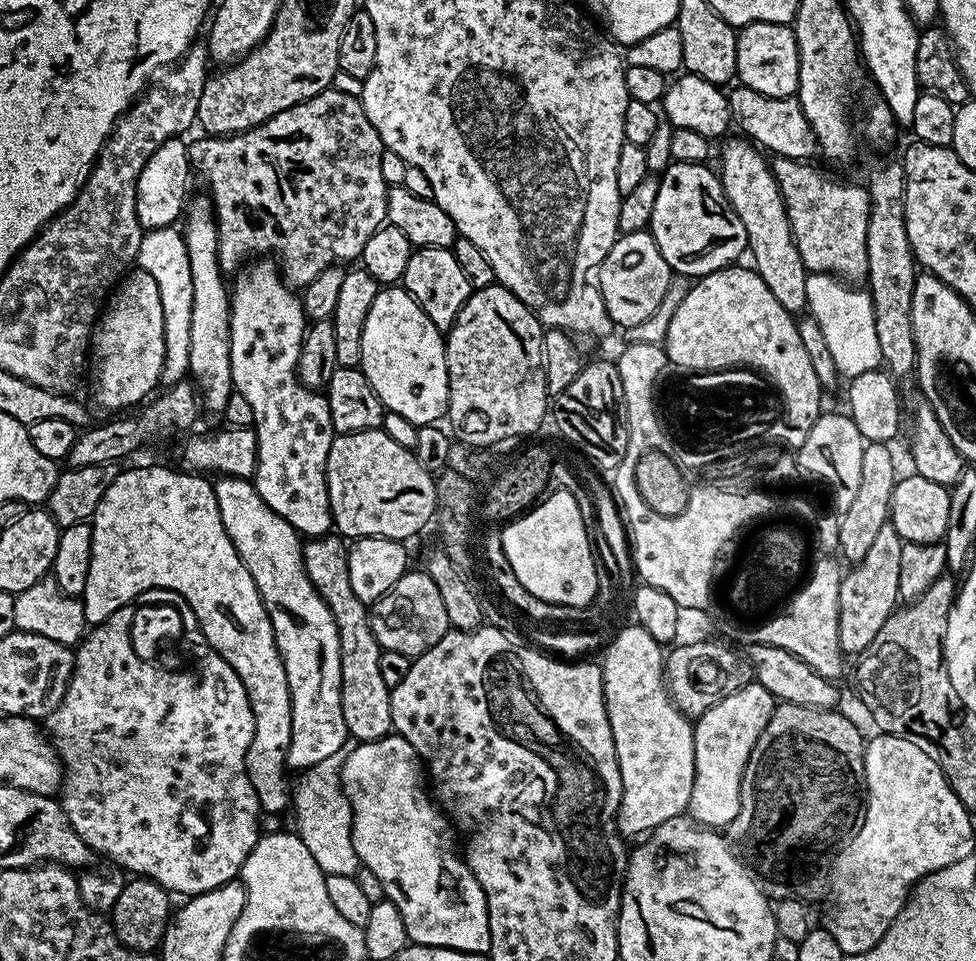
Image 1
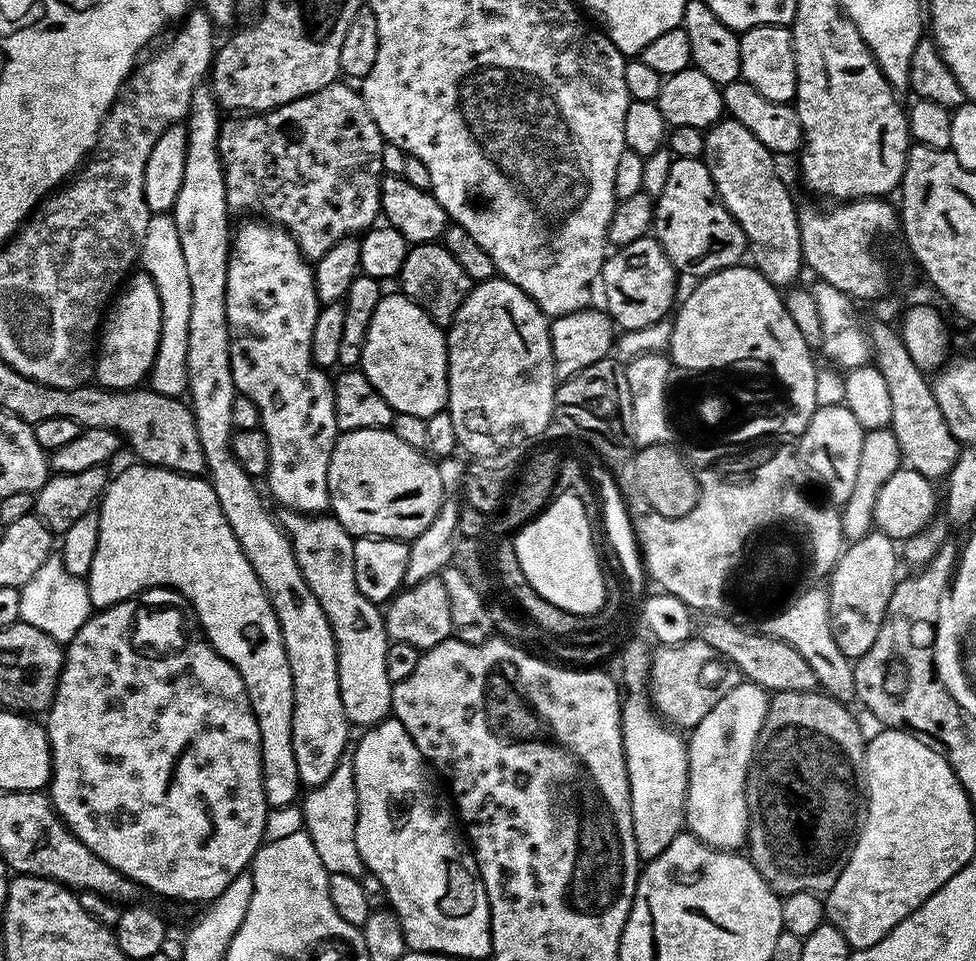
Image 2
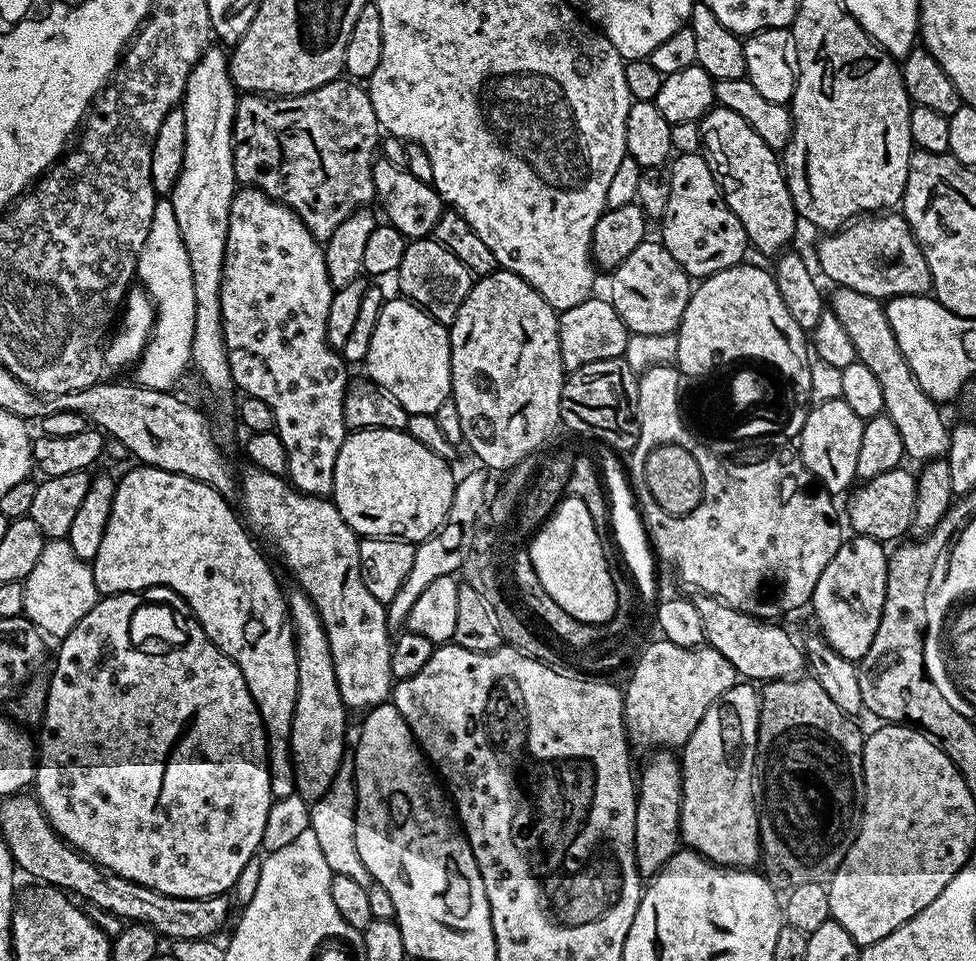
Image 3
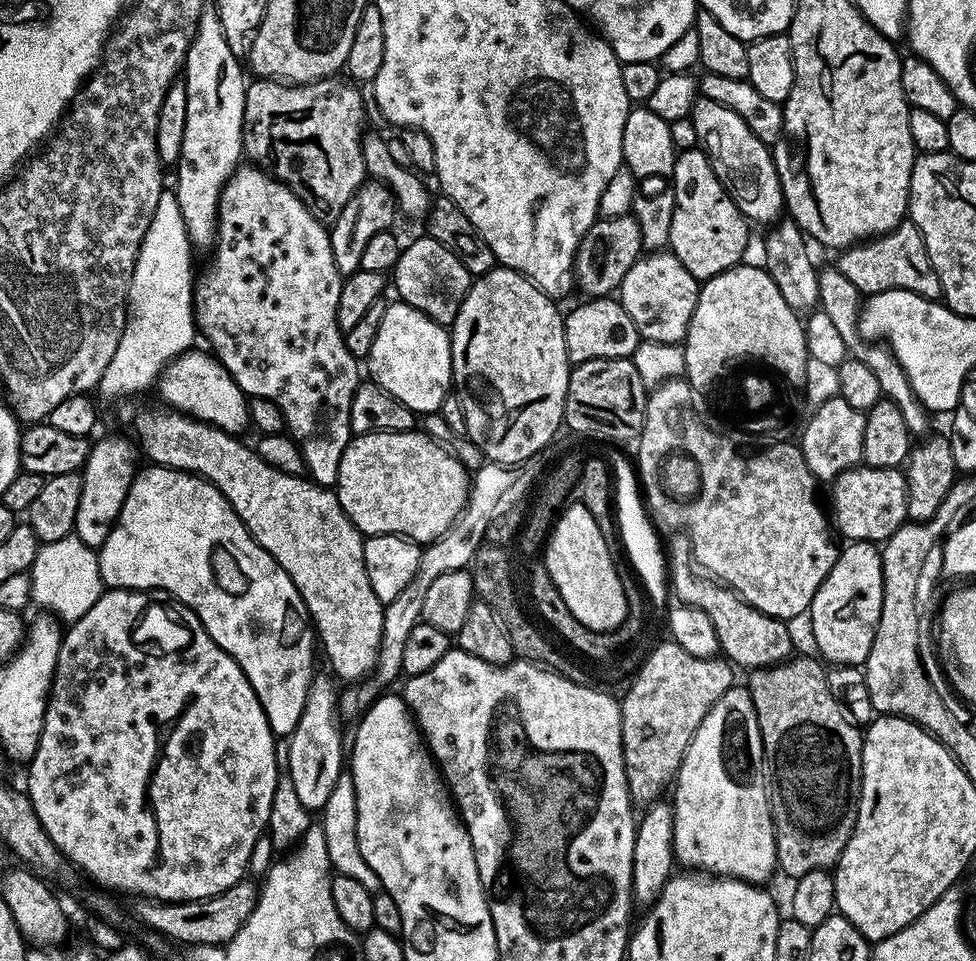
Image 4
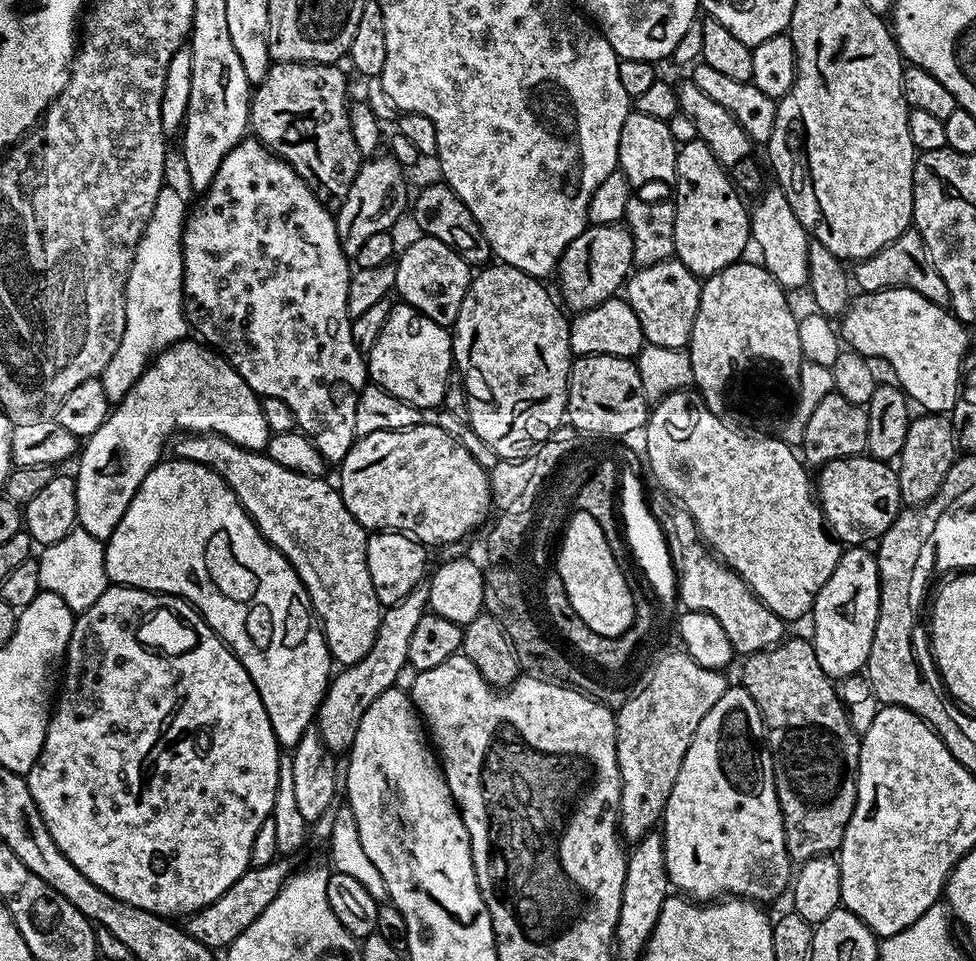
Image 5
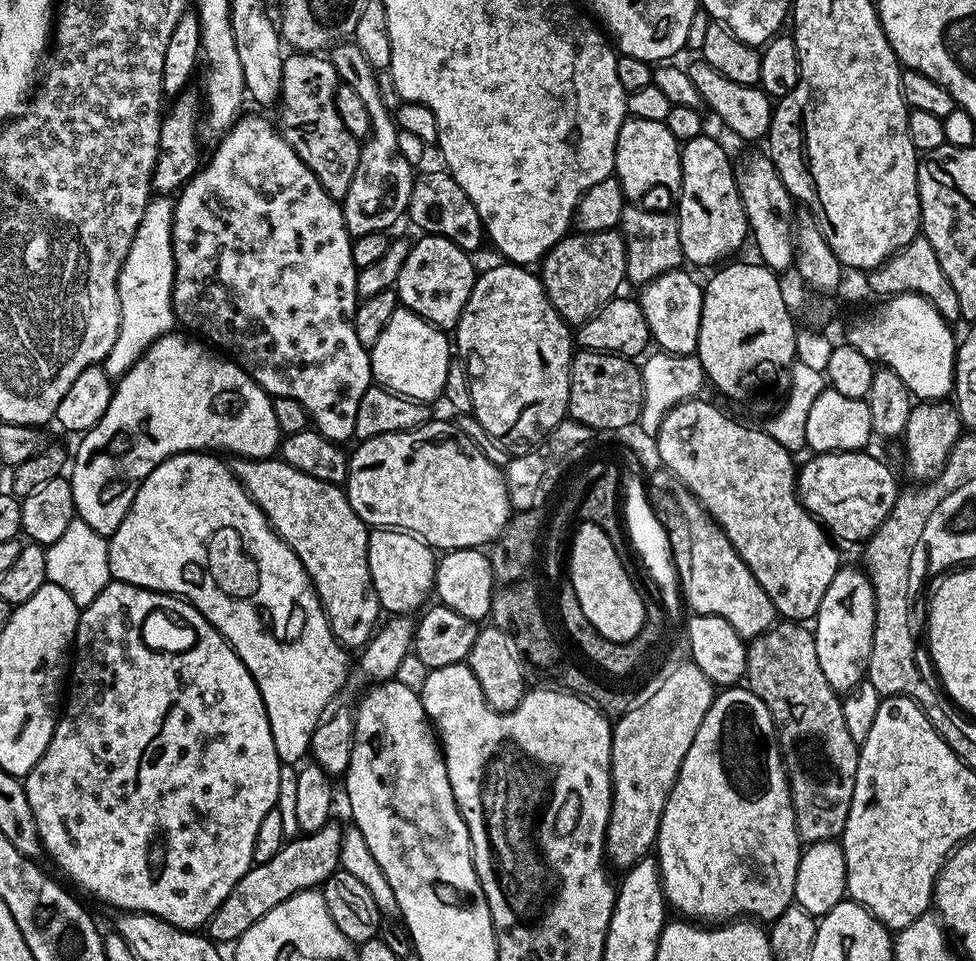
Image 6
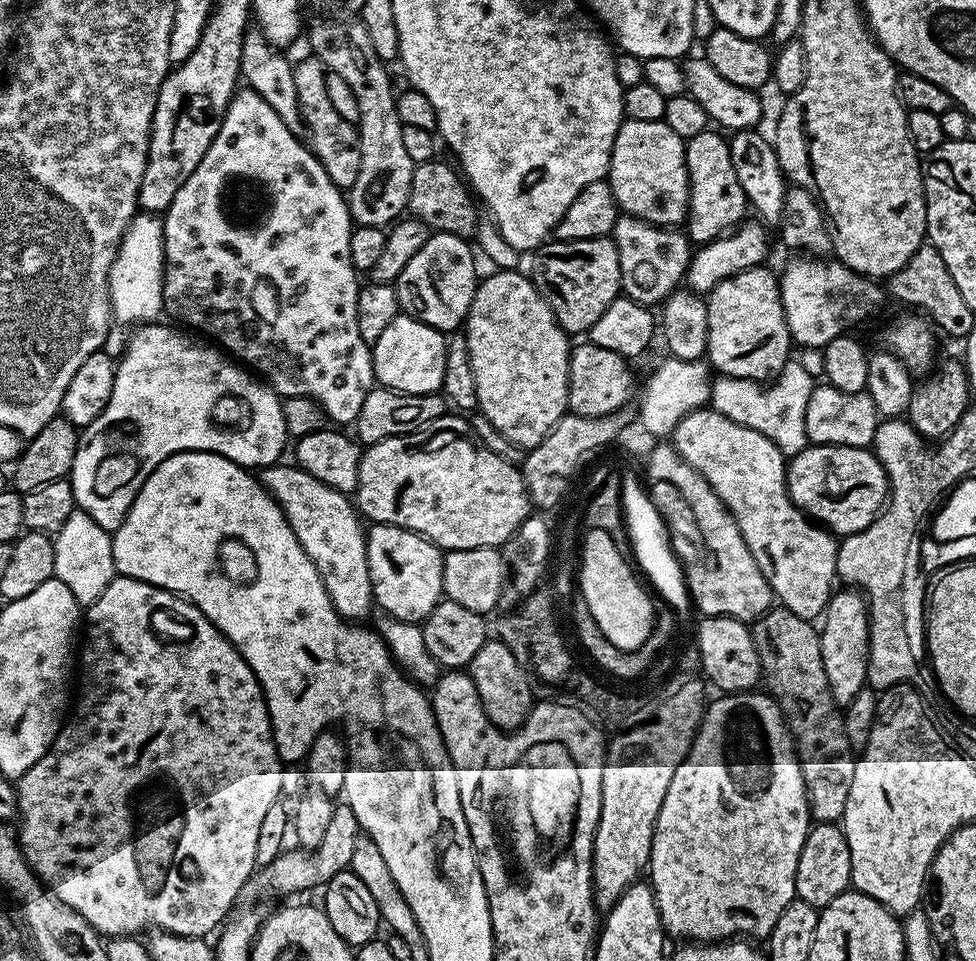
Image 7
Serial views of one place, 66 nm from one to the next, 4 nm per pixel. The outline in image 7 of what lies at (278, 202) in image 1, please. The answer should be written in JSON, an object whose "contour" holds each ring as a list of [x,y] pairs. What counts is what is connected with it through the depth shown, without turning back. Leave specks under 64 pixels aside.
{"contour":[[[308,54],[305,60],[295,61],[292,73],[294,90],[300,103],[300,119],[304,122],[306,136],[309,136],[307,139],[310,141],[312,153],[326,170],[326,174],[335,182],[337,188],[350,190],[358,178],[358,166],[362,166],[360,134],[357,125],[346,122],[346,118],[342,118],[338,110],[334,110],[326,94],[325,71],[324,63],[315,54]]]}

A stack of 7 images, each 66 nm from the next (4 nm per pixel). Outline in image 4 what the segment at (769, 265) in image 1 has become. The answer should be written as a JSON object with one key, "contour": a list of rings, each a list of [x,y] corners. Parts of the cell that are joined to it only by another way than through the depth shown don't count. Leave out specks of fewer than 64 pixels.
{"contour":[[[703,95],[694,102],[690,119],[697,145],[708,156],[716,177],[724,181],[724,189],[736,203],[744,219],[753,225],[771,226],[777,223],[785,215],[786,205],[769,145],[762,143],[754,130],[750,130],[750,126],[746,126],[746,122],[742,122],[742,118],[734,114],[734,110]]]}

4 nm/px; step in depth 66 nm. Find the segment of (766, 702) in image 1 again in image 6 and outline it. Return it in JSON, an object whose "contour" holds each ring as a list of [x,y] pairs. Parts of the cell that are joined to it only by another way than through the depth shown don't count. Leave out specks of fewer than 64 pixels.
{"contour":[[[728,686],[712,701],[698,734],[686,750],[686,758],[676,776],[676,784],[664,807],[660,829],[656,835],[654,855],[660,866],[660,883],[664,885],[664,899],[677,908],[681,917],[692,922],[731,922],[737,918],[759,918],[764,922],[777,920],[786,909],[794,904],[794,878],[798,874],[798,862],[802,841],[796,829],[796,811],[792,805],[792,791],[788,788],[788,773],[784,771],[784,758],[780,755],[778,729],[772,720],[770,710],[762,698],[758,698],[746,686]]]}

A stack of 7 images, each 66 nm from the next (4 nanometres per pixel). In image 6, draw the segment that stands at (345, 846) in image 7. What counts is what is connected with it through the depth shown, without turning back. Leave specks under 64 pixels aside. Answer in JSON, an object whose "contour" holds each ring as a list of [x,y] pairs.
{"contour":[[[329,822],[322,826],[322,830],[289,839],[280,847],[278,854],[270,858],[270,862],[253,864],[248,873],[234,886],[234,890],[226,894],[222,906],[218,906],[218,910],[208,920],[207,935],[216,942],[235,942],[247,928],[254,926],[254,922],[270,914],[274,906],[286,902],[286,898],[300,891],[319,889],[340,868],[343,837],[344,828],[336,825],[336,822]]]}

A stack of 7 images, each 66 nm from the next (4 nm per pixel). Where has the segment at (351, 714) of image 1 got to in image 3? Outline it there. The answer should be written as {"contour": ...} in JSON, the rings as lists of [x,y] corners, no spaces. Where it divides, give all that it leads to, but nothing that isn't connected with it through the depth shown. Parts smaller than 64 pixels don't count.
{"contour":[[[245,467],[245,472],[240,476],[240,504],[243,519],[247,527],[261,541],[269,540],[276,547],[278,555],[284,559],[286,567],[292,571],[292,576],[297,580],[299,591],[305,592],[312,599],[312,604],[318,610],[324,633],[328,635],[330,654],[334,662],[334,674],[338,682],[340,697],[345,709],[364,708],[371,710],[389,699],[394,687],[392,671],[390,670],[390,654],[392,653],[392,640],[388,631],[387,607],[370,590],[366,590],[366,582],[362,582],[360,569],[360,541],[342,514],[331,499],[323,496],[307,496],[293,488],[284,476],[266,474],[266,470]]]}

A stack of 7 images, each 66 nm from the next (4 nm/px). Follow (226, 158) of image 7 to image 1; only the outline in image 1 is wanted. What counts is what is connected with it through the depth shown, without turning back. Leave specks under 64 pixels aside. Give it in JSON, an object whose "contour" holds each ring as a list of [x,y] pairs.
{"contour":[[[248,262],[230,284],[230,370],[232,386],[246,397],[254,410],[256,429],[256,474],[254,483],[262,502],[274,510],[301,537],[327,536],[333,531],[332,507],[328,497],[328,455],[333,430],[327,395],[301,384],[296,374],[298,354],[306,331],[303,299],[286,283],[283,275],[268,262]]]}

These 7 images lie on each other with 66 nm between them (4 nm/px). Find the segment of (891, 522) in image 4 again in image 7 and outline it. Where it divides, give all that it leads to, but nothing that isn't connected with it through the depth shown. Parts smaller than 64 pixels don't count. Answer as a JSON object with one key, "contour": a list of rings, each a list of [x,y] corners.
{"contour":[[[809,443],[787,466],[788,493],[797,508],[840,538],[873,524],[890,495],[888,475],[868,448]]]}

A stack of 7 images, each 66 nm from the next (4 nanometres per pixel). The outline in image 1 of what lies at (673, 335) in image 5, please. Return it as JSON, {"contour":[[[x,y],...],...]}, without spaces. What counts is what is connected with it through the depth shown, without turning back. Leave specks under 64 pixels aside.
{"contour":[[[651,231],[617,235],[614,246],[598,269],[600,293],[613,325],[620,327],[621,324],[621,329],[627,330],[638,326],[638,322],[646,322],[646,318],[662,306],[662,298],[666,298],[673,275],[672,267],[666,258],[662,258],[662,250],[658,250],[658,242],[654,242]]]}

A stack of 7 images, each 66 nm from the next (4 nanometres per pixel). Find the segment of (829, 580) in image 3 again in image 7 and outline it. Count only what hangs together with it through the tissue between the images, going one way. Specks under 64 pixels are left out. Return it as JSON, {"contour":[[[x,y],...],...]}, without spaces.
{"contour":[[[856,590],[833,591],[819,629],[822,666],[826,666],[826,682],[834,702],[846,706],[858,698],[868,682],[868,605]]]}

